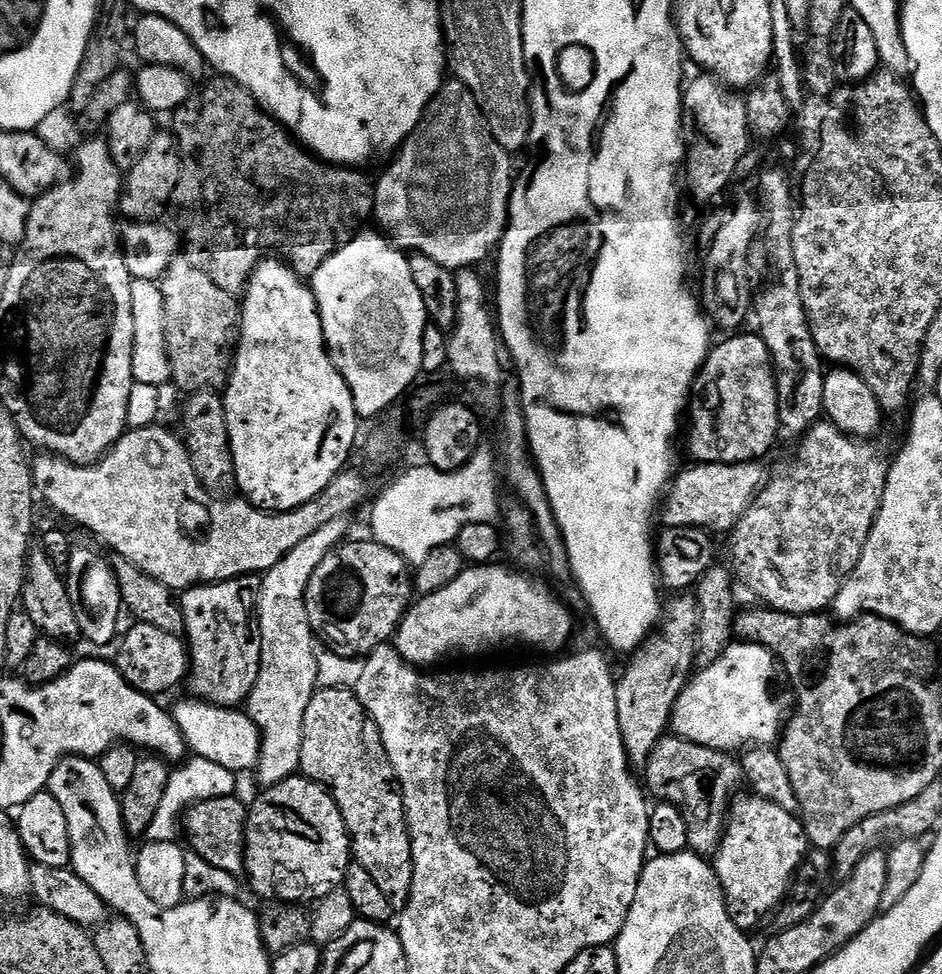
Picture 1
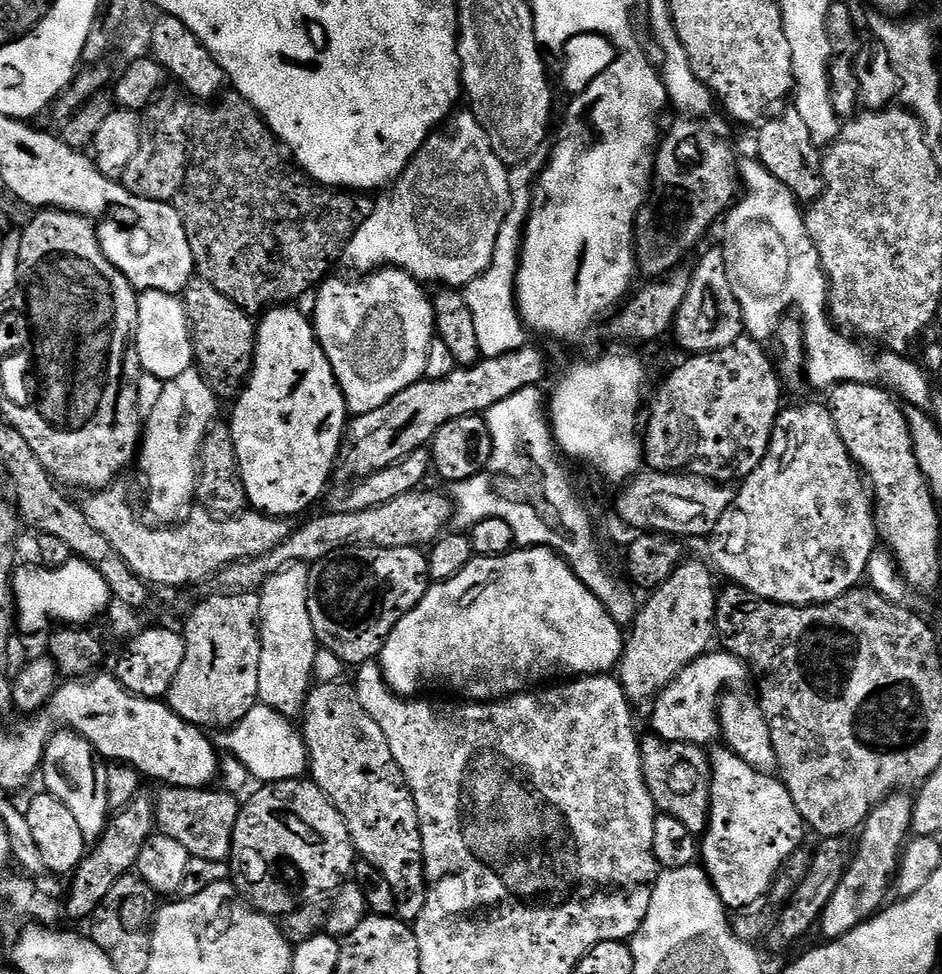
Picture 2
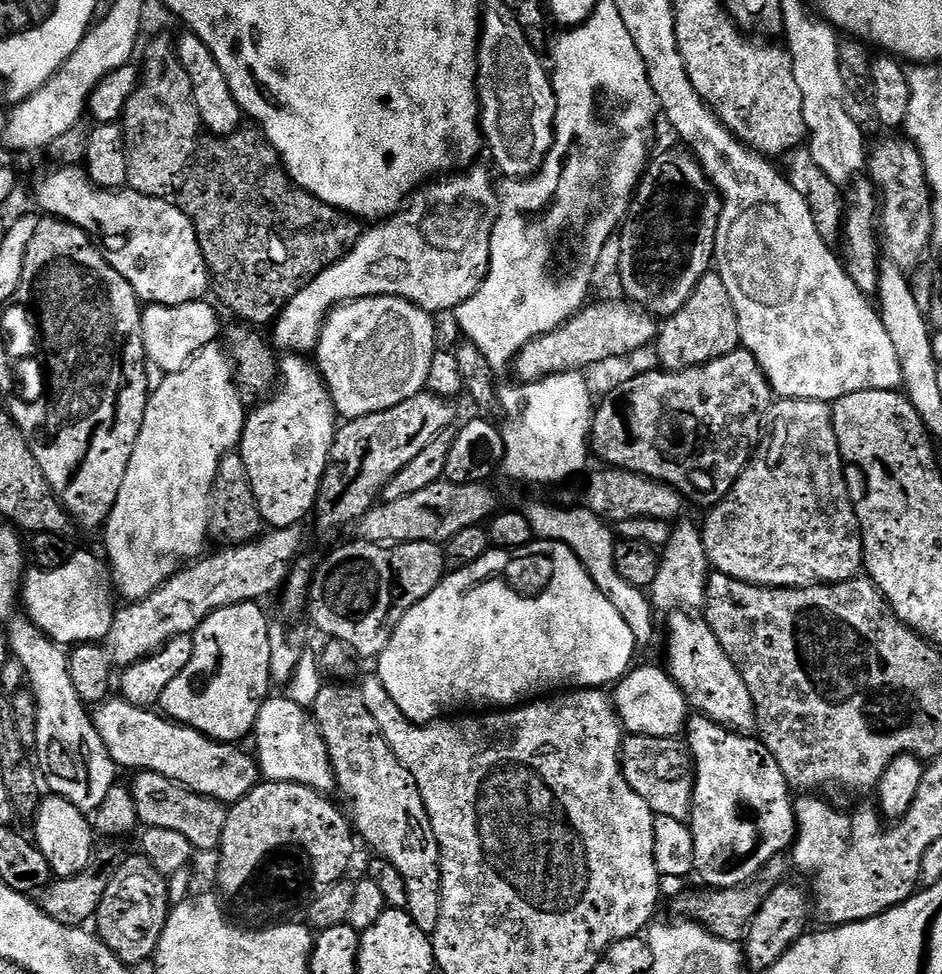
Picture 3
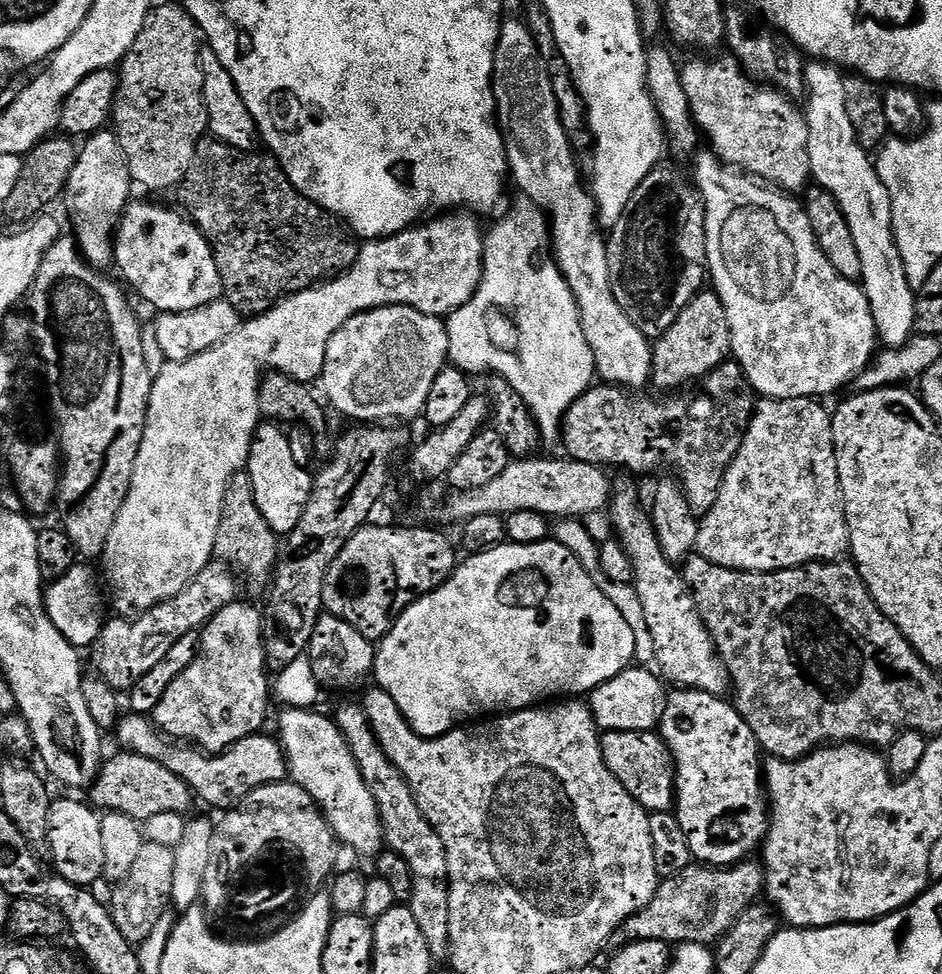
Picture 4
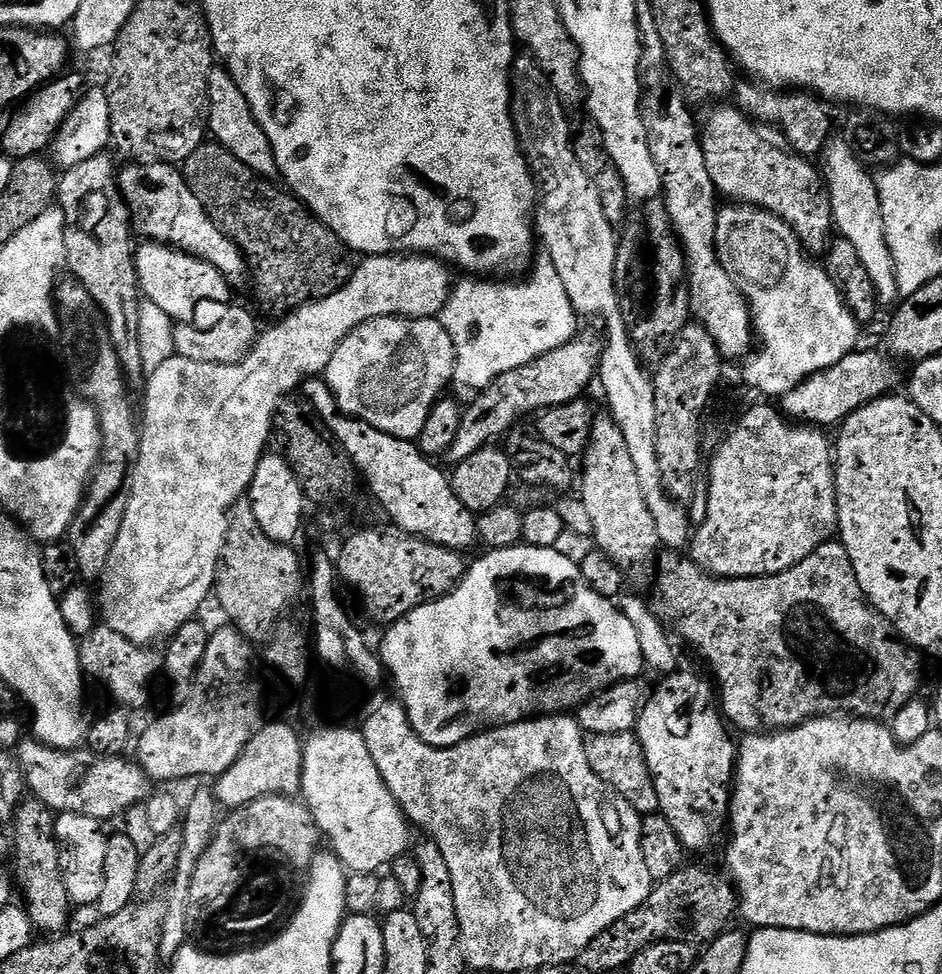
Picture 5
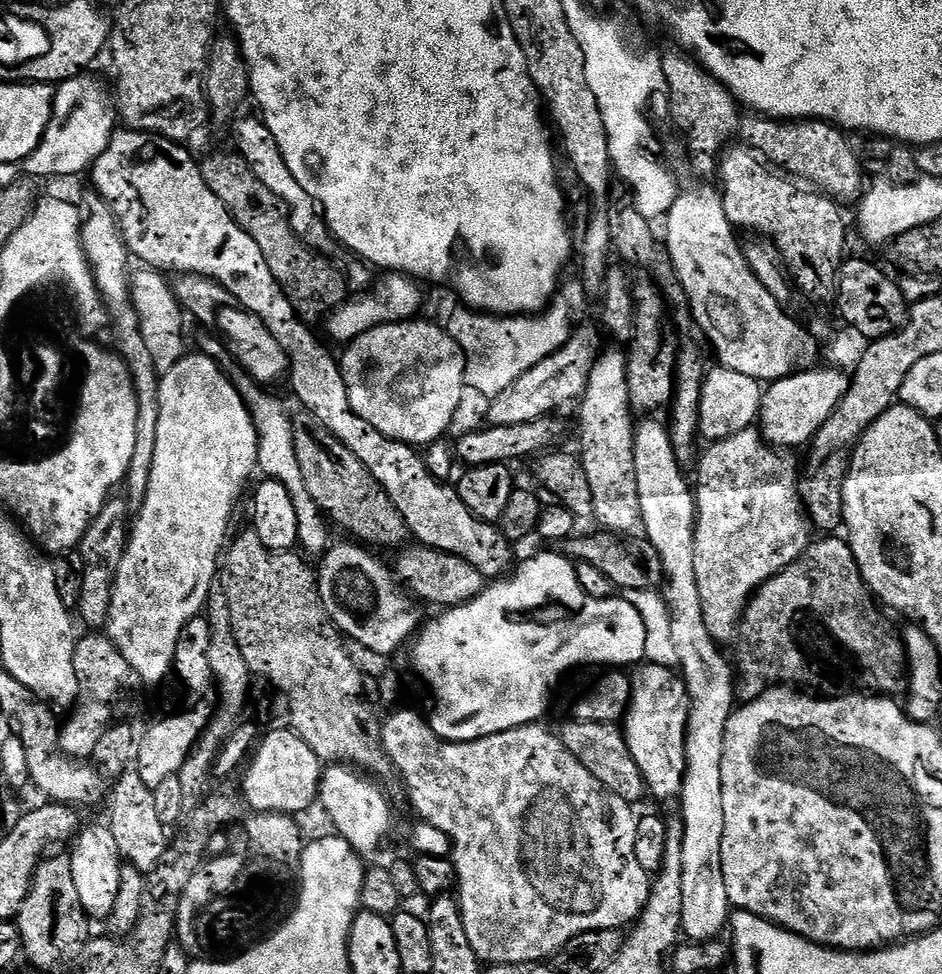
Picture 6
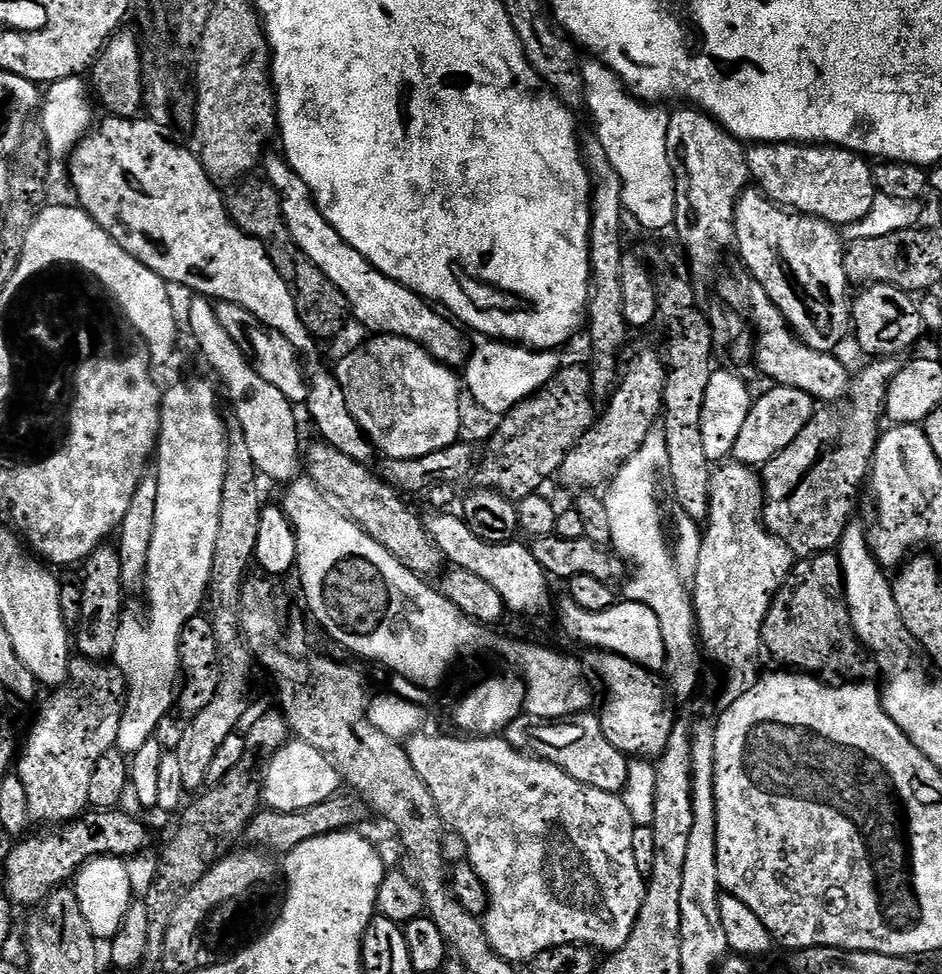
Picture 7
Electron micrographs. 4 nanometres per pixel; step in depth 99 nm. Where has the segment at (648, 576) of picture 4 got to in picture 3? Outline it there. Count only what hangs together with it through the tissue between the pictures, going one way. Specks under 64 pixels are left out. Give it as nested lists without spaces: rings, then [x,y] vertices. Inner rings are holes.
[[[672,610],[667,616],[668,645],[664,652],[668,655],[668,676],[684,691],[691,707],[699,715],[708,716],[734,732],[751,733],[756,726],[754,698],[750,698],[750,690],[746,687],[746,682],[742,682],[738,666],[730,662],[730,654],[722,650],[722,642],[718,642],[707,620],[703,615],[688,610]]]

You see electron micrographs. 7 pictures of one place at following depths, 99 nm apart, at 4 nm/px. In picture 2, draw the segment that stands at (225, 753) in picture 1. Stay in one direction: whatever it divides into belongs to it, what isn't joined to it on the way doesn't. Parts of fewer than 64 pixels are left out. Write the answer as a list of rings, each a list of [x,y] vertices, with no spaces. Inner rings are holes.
[[[257,703],[250,713],[229,729],[219,731],[214,743],[219,751],[228,753],[243,762],[249,775],[260,784],[301,779],[308,769],[308,748],[301,731],[289,717]]]

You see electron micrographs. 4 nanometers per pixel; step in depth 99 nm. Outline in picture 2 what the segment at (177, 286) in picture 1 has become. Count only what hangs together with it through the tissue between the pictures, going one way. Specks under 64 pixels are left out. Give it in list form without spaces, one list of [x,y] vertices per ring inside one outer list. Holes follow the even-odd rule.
[[[199,276],[186,287],[184,301],[192,326],[195,367],[215,396],[221,401],[235,401],[240,389],[252,375],[253,354],[256,353],[255,321]]]

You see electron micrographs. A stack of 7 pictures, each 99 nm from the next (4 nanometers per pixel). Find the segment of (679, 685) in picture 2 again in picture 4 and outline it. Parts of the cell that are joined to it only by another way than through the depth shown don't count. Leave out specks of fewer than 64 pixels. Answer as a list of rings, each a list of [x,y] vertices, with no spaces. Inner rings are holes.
[[[629,666],[590,693],[590,707],[597,728],[604,732],[650,732],[660,723],[665,699],[665,685],[655,671]]]

